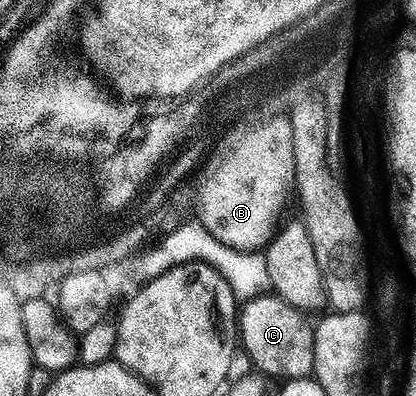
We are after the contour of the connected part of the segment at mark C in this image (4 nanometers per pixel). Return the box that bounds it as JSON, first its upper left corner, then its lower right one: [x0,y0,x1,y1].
[237,294,315,378]

